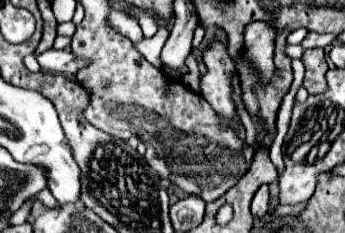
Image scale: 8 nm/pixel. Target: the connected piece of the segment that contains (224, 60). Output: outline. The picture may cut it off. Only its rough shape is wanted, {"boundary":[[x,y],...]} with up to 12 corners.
{"boundary":[[221,43],[203,53],[203,99],[225,119],[231,101],[235,63]]}

